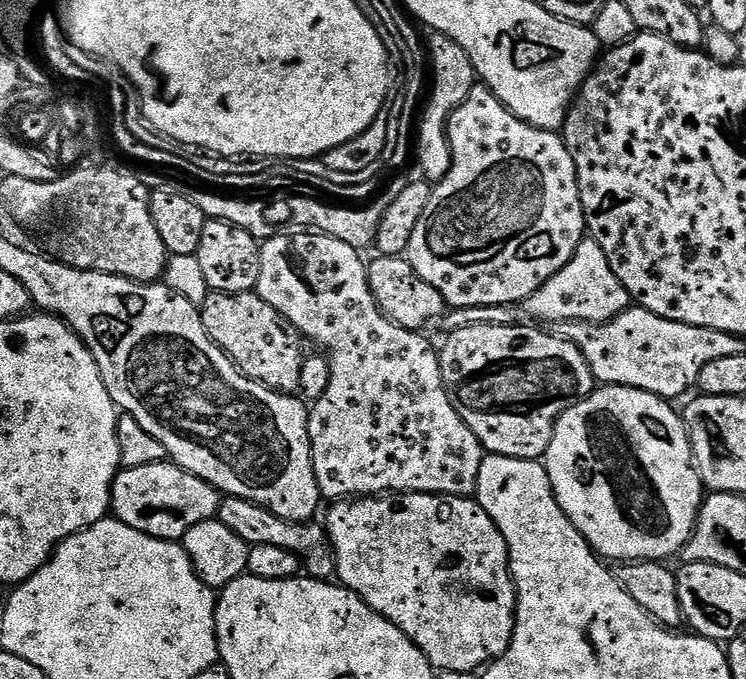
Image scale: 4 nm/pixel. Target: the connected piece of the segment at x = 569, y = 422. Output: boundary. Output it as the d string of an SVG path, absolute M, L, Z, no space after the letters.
M597 387L584 400L577 400L571 408L558 418L554 434L550 438L548 452L542 458L542 463L548 470L548 477L552 483L552 489L556 495L556 501L562 506L562 510L570 518L570 522L584 537L588 539L588 545L592 551L605 561L627 562L630 560L654 560L657 562L667 561L667 556L683 553L686 542L692 536L696 525L696 519L700 508L704 504L706 489L700 475L696 472L696 466L692 462L692 447L688 437L688 428L684 424L681 413L672 409L673 405L654 393L644 392L641 389L628 387Z

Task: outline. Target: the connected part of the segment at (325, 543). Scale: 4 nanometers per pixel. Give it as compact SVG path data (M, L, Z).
M224 496L221 499L218 518L226 526L230 526L230 530L234 530L234 534L238 534L238 538L242 538L242 542L249 546L278 546L282 550L293 552L300 560L303 571L313 580L328 582L337 575L336 553L332 550L332 542L327 531L321 525L319 528L316 522L284 520L278 514L237 496Z

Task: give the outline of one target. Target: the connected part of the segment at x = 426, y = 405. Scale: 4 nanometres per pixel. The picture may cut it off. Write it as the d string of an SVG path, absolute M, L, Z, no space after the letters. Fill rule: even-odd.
M288 230L283 234L277 234L275 236L267 237L260 245L260 265L258 266L258 282L254 289L257 296L262 297L266 302L270 302L270 306L274 306L274 310L278 310L278 314L282 314L286 319L300 331L301 337L308 337L319 344L319 347L323 349L330 362L330 386L326 388L326 394L318 401L315 401L311 405L308 414L308 433L310 434L310 446L312 447L312 461L314 462L314 478L318 482L318 490L321 497L328 502L347 502L353 498L380 498L385 494L403 494L406 492L429 492L432 496L443 496L445 498L449 496L463 496L465 498L471 497L476 490L476 483L478 482L478 476L480 474L480 467L484 461L486 455L484 448L478 442L478 438L474 434L474 430L470 430L470 426L466 426L466 422L458 414L458 410L453 406L451 398L448 396L448 388L444 384L442 378L442 370L440 369L440 358L437 349L432 349L430 341L424 337L419 331L411 328L402 328L394 323L388 316L384 315L383 310L378 306L378 302L374 298L374 294L370 290L370 282L368 281L368 264L366 260L363 260L361 253L354 246L350 246L346 242L342 242L338 238L333 236L326 236L323 234L317 234L312 230Z

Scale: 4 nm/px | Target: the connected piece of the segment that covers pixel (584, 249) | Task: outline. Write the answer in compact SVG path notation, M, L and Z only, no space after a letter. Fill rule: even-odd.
M586 238L574 250L570 262L558 270L558 274L544 283L529 300L526 301L526 312L538 320L589 320L601 324L624 311L630 304L628 291L618 282L614 270L610 270L610 262L606 262L606 254L602 254L602 246L591 238Z

